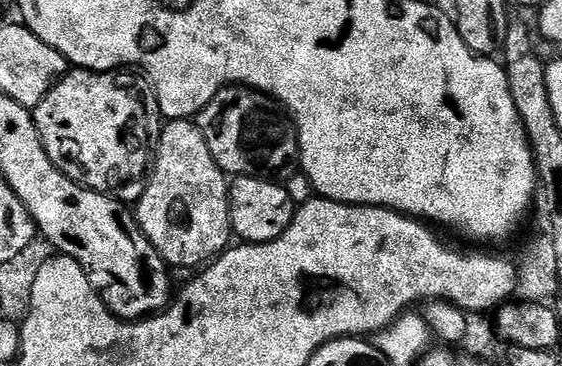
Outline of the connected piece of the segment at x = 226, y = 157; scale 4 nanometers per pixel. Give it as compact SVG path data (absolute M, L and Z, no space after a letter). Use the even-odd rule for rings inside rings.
M226 85L199 114L199 124L203 131L203 139L207 139L207 147L211 147L215 163L226 175L277 175L273 173L279 172L280 169L288 170L288 165L298 160L297 131L288 112L273 98L257 89L247 89L243 85Z

